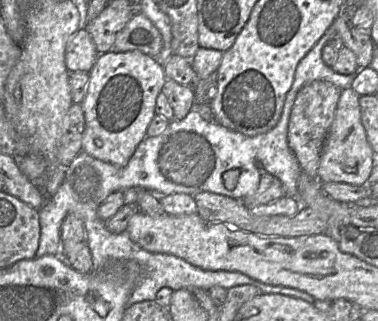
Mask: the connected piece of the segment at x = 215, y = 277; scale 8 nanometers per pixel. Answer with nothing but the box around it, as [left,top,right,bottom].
[35,26,358,305]

